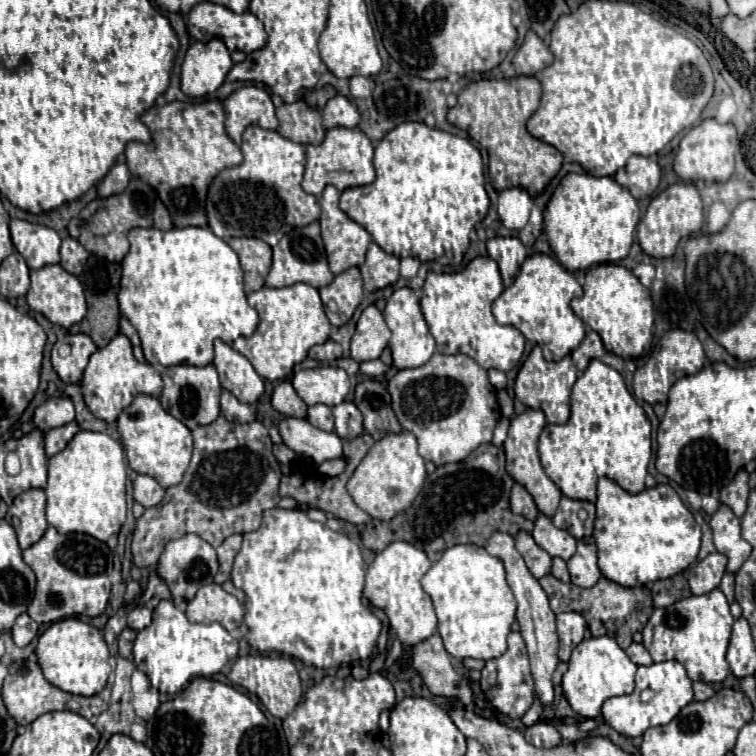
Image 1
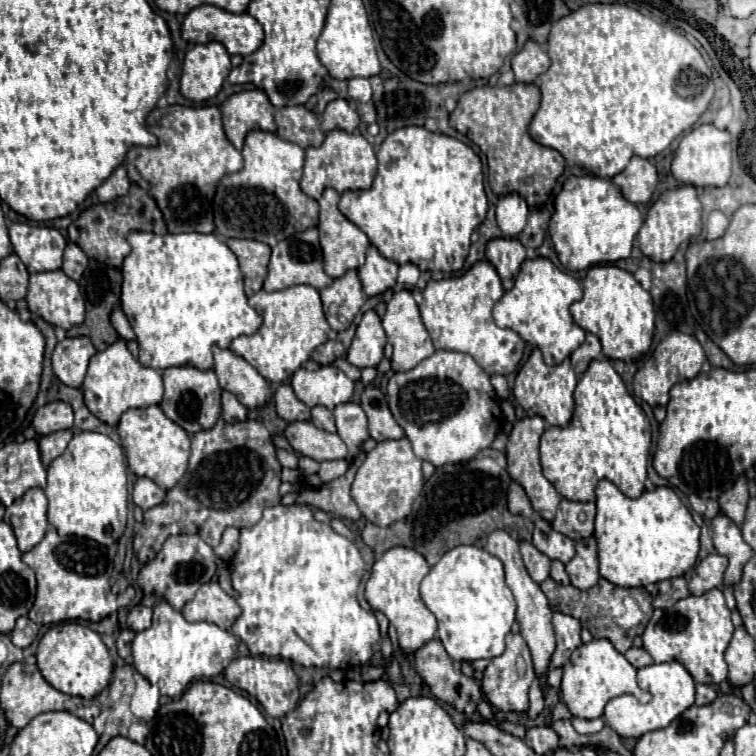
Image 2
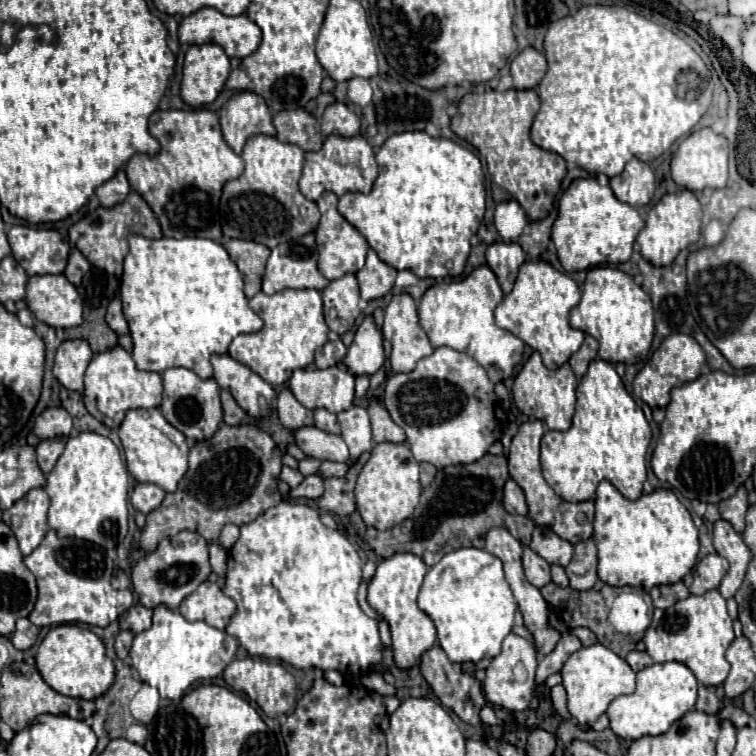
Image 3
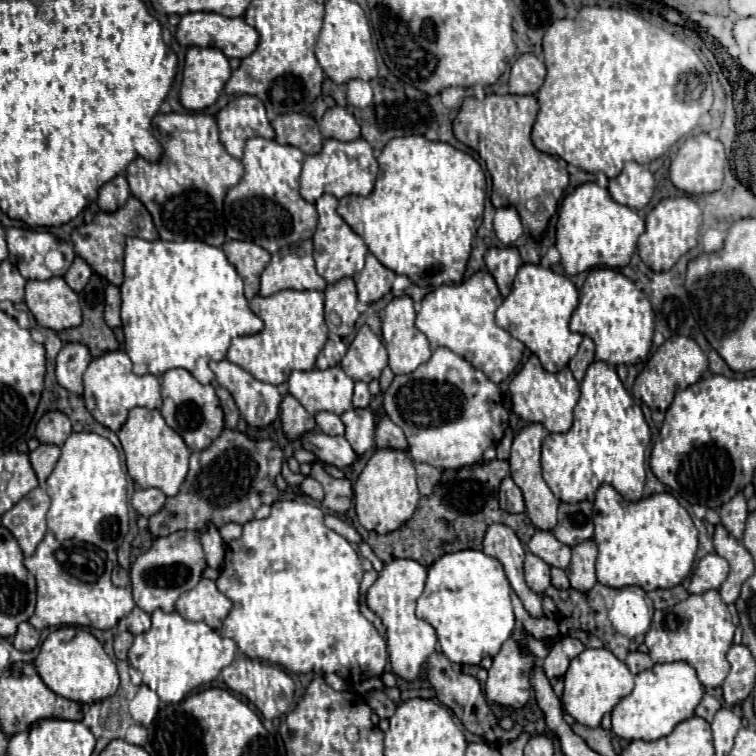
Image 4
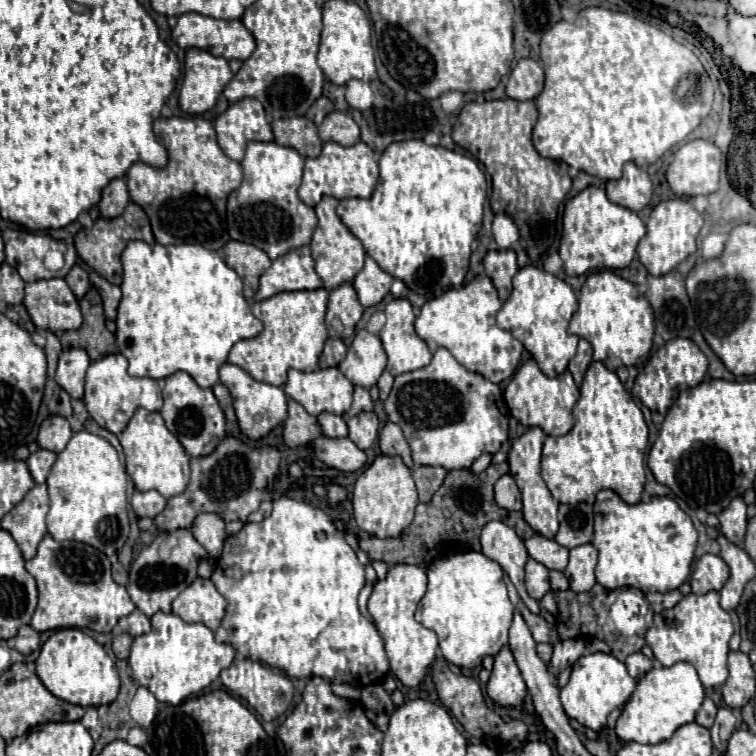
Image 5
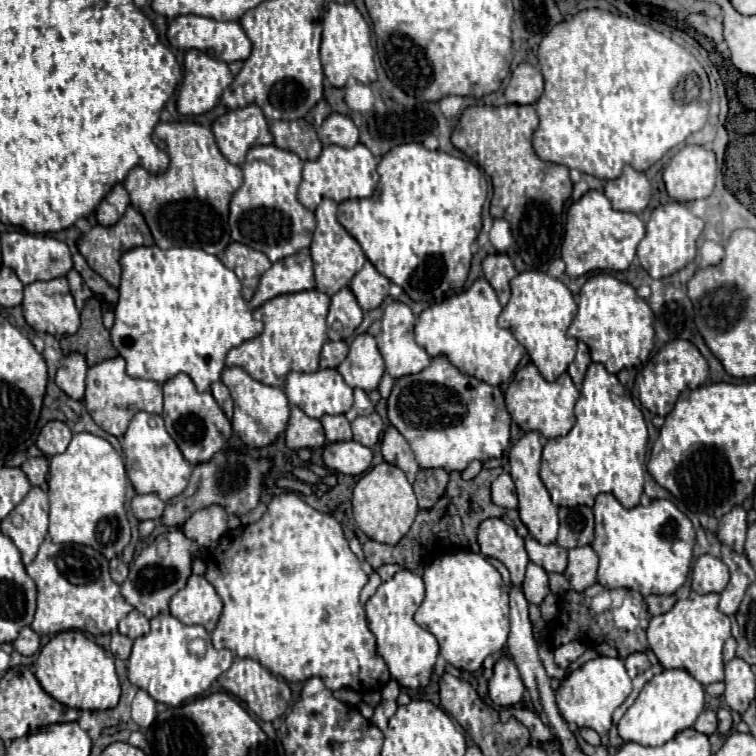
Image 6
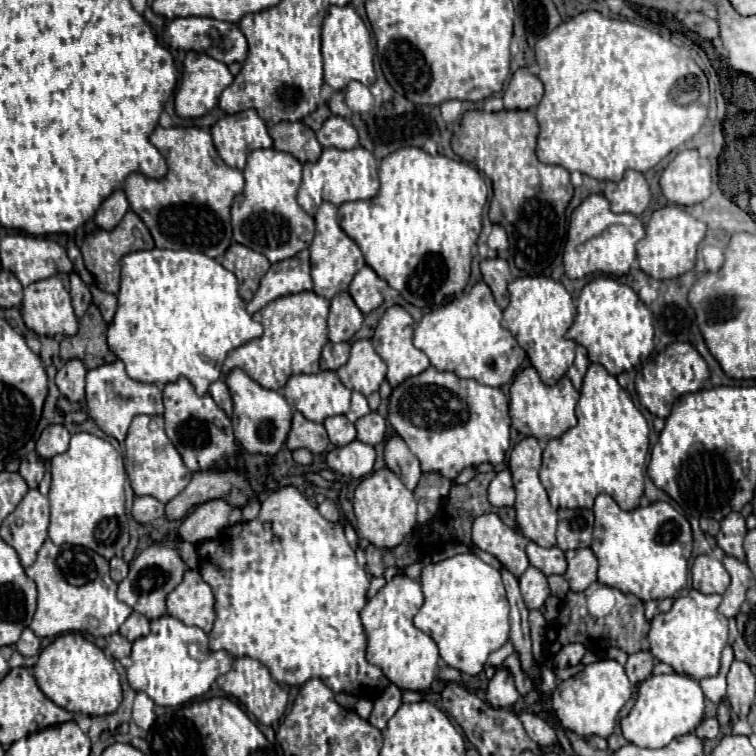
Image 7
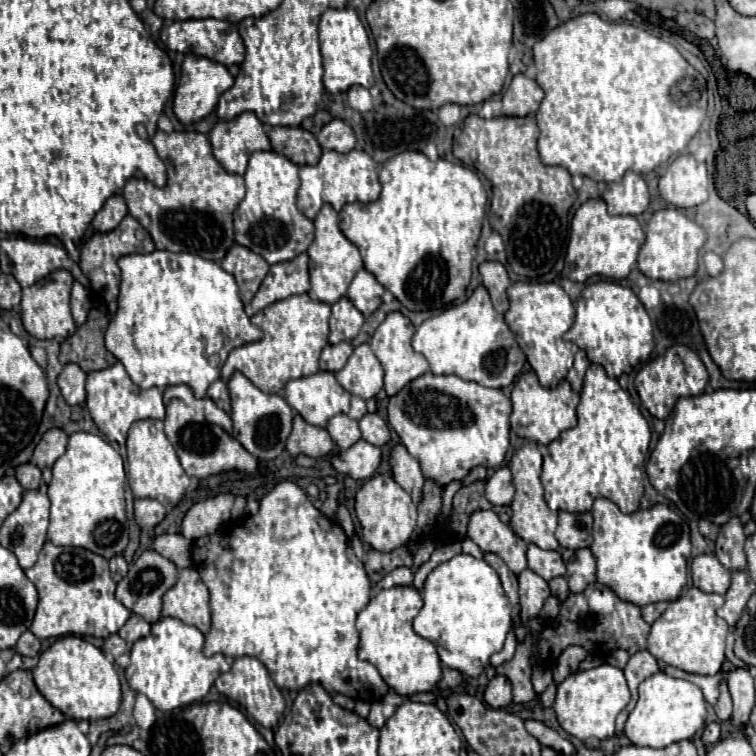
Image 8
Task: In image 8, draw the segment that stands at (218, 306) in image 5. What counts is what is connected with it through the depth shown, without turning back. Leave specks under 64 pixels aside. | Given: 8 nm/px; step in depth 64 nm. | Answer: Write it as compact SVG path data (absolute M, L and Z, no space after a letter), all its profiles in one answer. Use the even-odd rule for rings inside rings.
M154 250L150 254L128 254L128 256L122 256L118 260L118 266L122 270L122 282L120 282L120 296L118 296L118 310L114 314L114 318L110 320L110 326L106 330L106 348L124 364L128 376L132 378L134 384L138 384L140 388L166 388L168 384L188 384L196 396L206 396L206 390L212 382L216 382L220 378L220 368L224 366L228 354L238 348L238 346L244 346L248 342L256 342L262 338L262 330L258 326L254 326L250 322L250 318L246 316L244 312L244 304L238 296L238 286L236 286L236 280L232 274L228 274L226 270L222 270L216 262L212 260L206 260L198 254L190 254L190 252L168 252L168 250Z

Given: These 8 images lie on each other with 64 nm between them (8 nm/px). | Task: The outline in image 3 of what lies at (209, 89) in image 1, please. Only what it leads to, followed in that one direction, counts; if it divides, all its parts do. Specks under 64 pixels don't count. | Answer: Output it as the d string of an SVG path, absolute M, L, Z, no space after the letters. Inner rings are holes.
M218 44L190 46L184 58L180 96L198 108L214 102L230 74L230 58Z

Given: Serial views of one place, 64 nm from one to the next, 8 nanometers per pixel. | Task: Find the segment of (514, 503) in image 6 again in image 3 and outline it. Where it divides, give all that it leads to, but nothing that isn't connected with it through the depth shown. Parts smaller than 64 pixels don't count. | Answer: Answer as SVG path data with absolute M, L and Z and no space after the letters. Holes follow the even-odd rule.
M508 480L504 486L504 508L510 514L520 514L520 516L528 514L528 504L526 504L524 492L514 480Z

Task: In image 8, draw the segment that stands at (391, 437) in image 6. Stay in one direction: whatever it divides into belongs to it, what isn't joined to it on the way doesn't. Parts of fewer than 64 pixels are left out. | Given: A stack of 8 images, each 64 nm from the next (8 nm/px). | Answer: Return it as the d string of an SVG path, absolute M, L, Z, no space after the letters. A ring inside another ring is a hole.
M396 444L390 450L390 466L394 480L412 496L412 500L418 504L422 498L422 486L424 486L424 476L420 470L420 464L414 456L408 454L408 450L402 444Z

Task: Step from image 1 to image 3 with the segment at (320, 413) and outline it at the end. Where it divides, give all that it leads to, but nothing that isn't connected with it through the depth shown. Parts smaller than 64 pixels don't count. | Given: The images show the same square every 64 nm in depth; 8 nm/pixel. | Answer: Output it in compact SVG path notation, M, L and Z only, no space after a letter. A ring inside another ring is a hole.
M320 408L320 410L314 410L314 426L324 430L324 432L330 432L330 434L340 434L340 426L338 426L338 420L336 420L336 414Z

